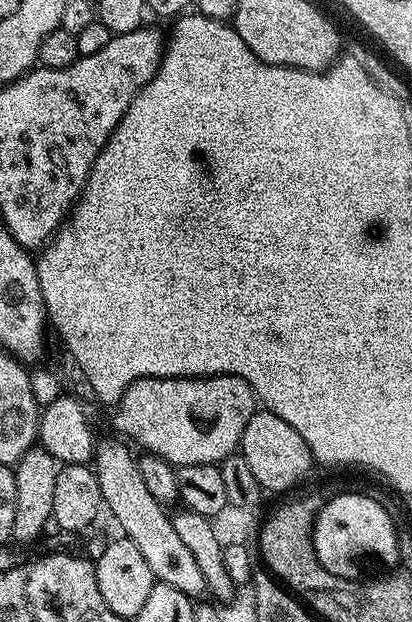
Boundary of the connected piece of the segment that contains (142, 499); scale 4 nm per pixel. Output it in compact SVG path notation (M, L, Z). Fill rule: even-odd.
M99 439L92 459L105 511L114 515L115 522L122 527L121 535L140 546L140 554L144 554L157 583L172 586L185 596L198 598L207 589L204 574L200 574L200 566L196 566L196 558L192 558L188 546L180 542L180 534L176 534L171 513L159 500L152 498L144 477L140 475L135 453L130 453L125 448L127 445L121 439L118 440Z

